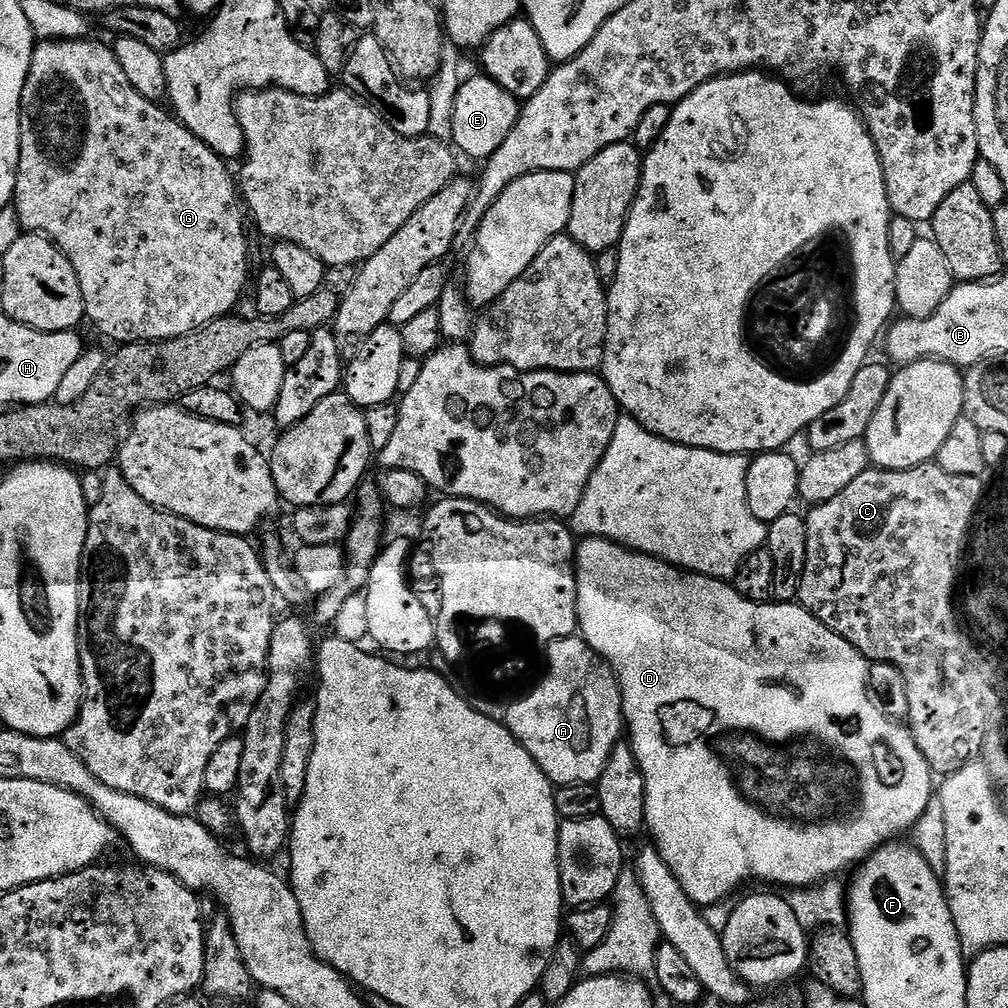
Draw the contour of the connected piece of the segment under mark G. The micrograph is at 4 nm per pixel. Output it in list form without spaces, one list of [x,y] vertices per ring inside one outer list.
[[[81,38],[81,39],[79,39],[79,40],[40,40],[40,41],[39,41],[39,43],[37,43],[37,46],[36,46],[36,49],[35,49],[35,50],[34,50],[34,54],[33,54],[33,55],[32,55],[32,61],[31,61],[31,62],[30,62],[30,74],[29,74],[29,75],[28,75],[28,77],[27,77],[27,78],[26,78],[26,86],[25,86],[25,87],[24,87],[24,89],[23,89],[23,90],[22,90],[22,102],[21,102],[21,103],[20,103],[20,157],[19,157],[19,158],[18,158],[18,170],[17,170],[17,171],[16,171],[16,195],[15,195],[15,197],[14,197],[14,207],[15,207],[15,209],[16,209],[16,213],[17,213],[17,214],[18,214],[18,218],[19,218],[19,219],[20,219],[20,226],[21,226],[21,229],[23,229],[23,231],[24,231],[24,232],[40,232],[40,233],[42,233],[42,234],[43,234],[43,235],[44,235],[44,236],[49,236],[49,237],[50,237],[50,238],[51,238],[51,239],[52,239],[52,241],[54,241],[54,243],[56,243],[56,245],[57,245],[57,246],[59,246],[59,248],[60,248],[60,249],[61,249],[61,250],[62,250],[62,254],[66,254],[66,258],[67,258],[67,259],[68,259],[68,260],[69,260],[69,262],[71,262],[71,264],[72,264],[72,265],[73,265],[73,266],[74,266],[74,274],[78,274],[78,286],[82,286],[82,302],[83,302],[83,303],[84,303],[84,314],[85,314],[85,317],[86,317],[86,320],[87,320],[87,323],[88,323],[88,324],[89,324],[89,325],[90,325],[90,324],[91,324],[91,323],[92,323],[92,324],[93,324],[93,326],[94,326],[94,327],[96,327],[96,328],[97,328],[97,330],[98,330],[98,331],[100,331],[100,332],[101,332],[101,334],[102,334],[102,335],[104,335],[104,336],[105,336],[105,338],[106,338],[106,339],[108,339],[108,340],[116,340],[116,341],[115,341],[115,343],[116,343],[116,344],[117,344],[117,345],[122,345],[122,344],[138,344],[138,343],[140,343],[140,341],[142,341],[142,340],[173,340],[173,339],[174,339],[174,338],[178,338],[178,337],[179,337],[179,336],[181,336],[181,335],[182,335],[182,334],[190,334],[190,333],[191,333],[191,332],[193,332],[193,331],[194,331],[194,330],[198,330],[198,329],[199,329],[199,328],[205,328],[205,327],[206,327],[206,326],[207,326],[207,325],[208,325],[208,324],[209,324],[209,322],[210,322],[210,321],[212,321],[212,320],[221,320],[221,318],[222,318],[222,317],[224,317],[224,316],[227,316],[227,315],[229,315],[229,314],[232,314],[232,313],[235,313],[235,312],[236,312],[236,311],[237,311],[237,308],[236,308],[236,303],[238,303],[238,302],[239,302],[239,300],[240,300],[240,299],[242,299],[242,298],[243,298],[243,296],[244,296],[244,291],[246,291],[246,290],[247,290],[247,288],[248,288],[248,291],[249,291],[249,288],[250,288],[250,272],[249,272],[249,276],[248,276],[248,228],[249,228],[249,232],[250,232],[250,224],[249,224],[249,221],[248,221],[248,220],[247,220],[247,219],[246,219],[246,209],[245,209],[245,206],[244,206],[244,202],[243,202],[243,199],[242,199],[242,197],[241,197],[241,194],[240,194],[240,189],[239,189],[239,187],[238,187],[238,180],[237,180],[237,177],[236,177],[236,176],[235,176],[235,175],[234,175],[234,172],[233,172],[233,169],[232,169],[232,172],[231,172],[231,170],[230,170],[230,169],[228,169],[228,168],[231,168],[231,167],[229,167],[229,165],[228,165],[228,164],[227,164],[227,163],[226,163],[226,161],[225,161],[225,160],[223,160],[223,159],[222,159],[222,158],[221,158],[221,157],[220,157],[220,155],[219,155],[219,154],[218,154],[218,153],[217,153],[217,152],[215,152],[215,151],[214,151],[214,150],[210,150],[210,146],[206,146],[206,142],[202,142],[202,141],[201,141],[201,140],[200,140],[200,139],[198,139],[198,137],[196,137],[196,135],[194,135],[194,133],[192,133],[192,132],[191,132],[191,131],[190,131],[190,130],[189,130],[189,129],[188,129],[188,128],[187,128],[187,126],[186,126],[186,125],[184,125],[184,124],[181,124],[181,123],[180,123],[180,121],[179,121],[179,120],[177,120],[177,119],[176,119],[176,117],[175,117],[175,115],[173,115],[173,113],[172,113],[172,112],[171,112],[171,111],[168,111],[168,110],[165,110],[165,112],[163,112],[163,110],[162,110],[162,109],[160,109],[160,106],[157,106],[157,105],[156,105],[156,104],[155,104],[155,103],[153,103],[153,101],[150,101],[150,100],[147,100],[147,99],[146,99],[146,98],[142,98],[142,94],[138,94],[138,90],[134,90],[134,86],[130,86],[130,78],[126,78],[126,73],[124,73],[124,71],[123,71],[123,70],[122,70],[122,66],[118,66],[118,58],[117,58],[117,57],[116,57],[116,53],[115,53],[115,51],[113,51],[113,49],[112,49],[112,48],[111,48],[111,47],[109,47],[109,45],[108,45],[108,48],[107,48],[107,46],[106,46],[106,45],[104,45],[104,44],[99,44],[99,42],[98,42],[98,41],[96,41],[96,40],[92,40],[92,39],[93,39],[93,38]]]

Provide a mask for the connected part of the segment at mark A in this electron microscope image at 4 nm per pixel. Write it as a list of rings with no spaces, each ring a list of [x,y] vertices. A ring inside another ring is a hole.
[[[579,635],[548,645],[546,675],[528,695],[513,699],[507,708],[508,729],[556,786],[595,784],[626,728],[614,670]]]

